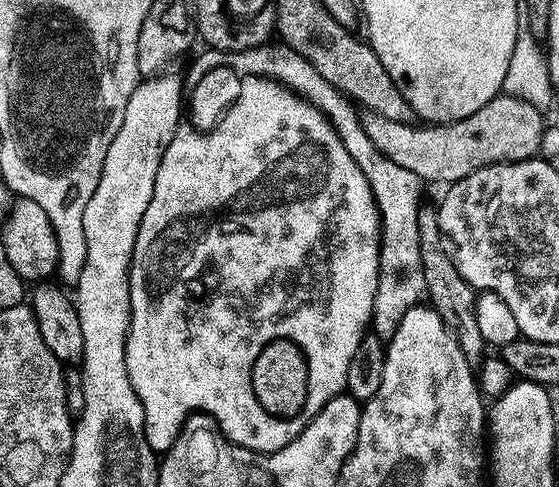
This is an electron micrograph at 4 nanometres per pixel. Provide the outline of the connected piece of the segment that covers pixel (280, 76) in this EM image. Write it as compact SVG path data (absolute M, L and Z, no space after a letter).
M267 42L243 52L218 51L214 55L214 65L219 70L231 68L234 72L242 72L243 77L269 76L270 79L285 84L291 92L298 93L302 99L326 116L340 138L340 142L344 142L344 150L352 154L352 162L356 162L364 178L368 178L378 207L380 225L378 285L374 299L372 332L382 341L389 341L400 326L400 318L404 318L404 314L408 314L410 308L419 307L426 296L424 265L420 262L420 228L418 226L418 209L424 203L424 197L422 197L424 181L416 174L412 174L412 170L404 170L404 166L396 166L396 162L384 158L384 154L380 154L380 150L372 146L372 138L364 134L364 126L355 105L338 92L336 86L332 86L332 82L325 80L316 70L316 66L312 66L310 60L304 59L301 52L294 52L278 42Z

